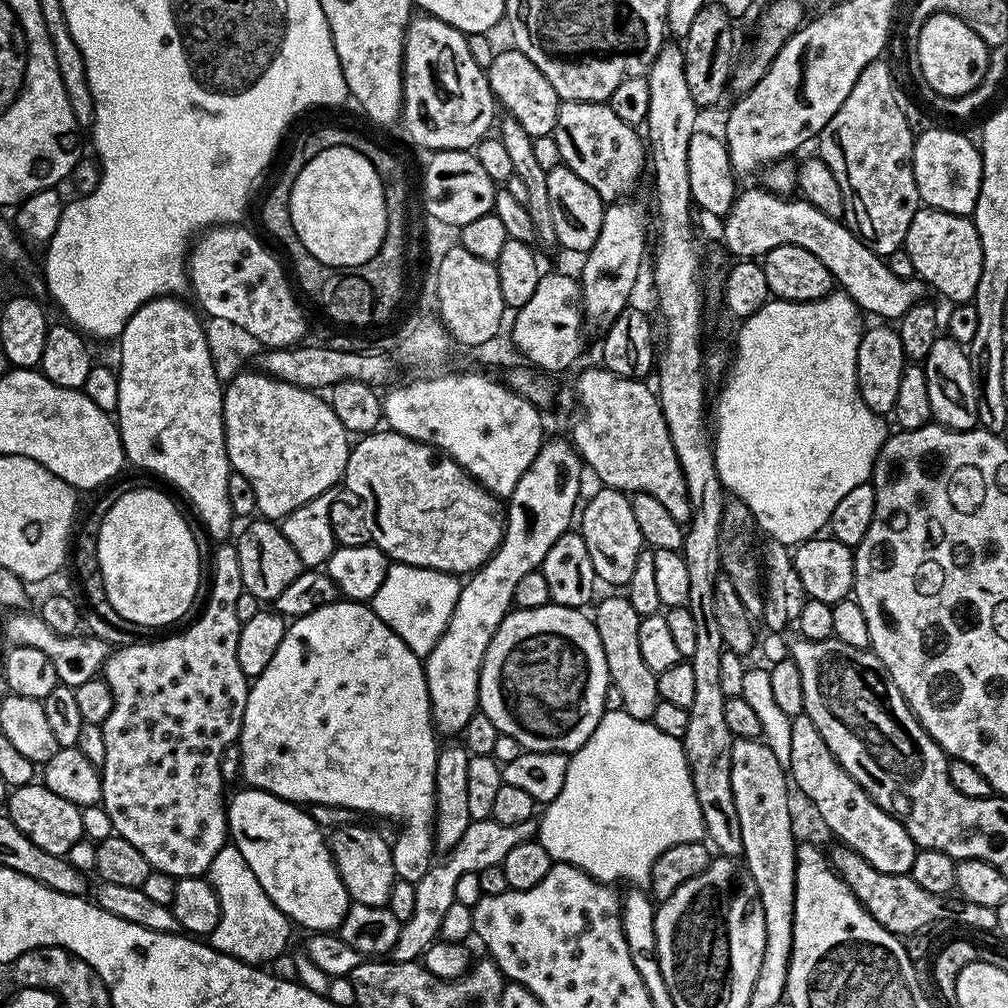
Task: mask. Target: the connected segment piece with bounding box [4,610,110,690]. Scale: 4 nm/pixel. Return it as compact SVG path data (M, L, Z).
M16 610L4 624L4 636L12 646L34 646L34 650L42 650L50 662L54 662L54 671L58 674L60 684L65 689L71 690L82 686L82 682L90 682L97 679L98 673L103 669L110 655L110 645L104 640L99 640L97 636L91 634L77 634L74 636L63 636L54 634L46 622L31 610Z

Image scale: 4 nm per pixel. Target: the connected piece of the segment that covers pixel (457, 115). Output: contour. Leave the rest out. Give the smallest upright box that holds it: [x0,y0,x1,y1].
[400,14,497,150]

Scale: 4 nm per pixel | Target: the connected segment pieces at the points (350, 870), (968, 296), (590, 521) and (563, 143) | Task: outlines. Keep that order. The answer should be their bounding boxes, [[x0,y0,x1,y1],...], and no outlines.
[[327,822,398,906],[902,206,982,305],[578,486,645,586],[554,100,646,202]]

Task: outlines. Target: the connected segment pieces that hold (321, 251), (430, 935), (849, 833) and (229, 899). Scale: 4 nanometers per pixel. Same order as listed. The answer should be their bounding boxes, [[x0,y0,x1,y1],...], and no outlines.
[[290,146,386,270],[390,818,538,962],[790,714,918,876],[206,842,294,966]]

